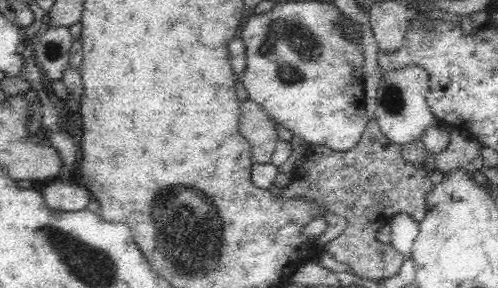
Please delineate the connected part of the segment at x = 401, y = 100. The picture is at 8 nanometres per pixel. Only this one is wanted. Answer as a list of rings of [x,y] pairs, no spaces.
[[[409,65],[390,73],[384,73],[383,81],[377,90],[376,122],[381,133],[396,146],[409,146],[423,140],[423,134],[431,128],[434,115],[426,102],[427,72],[423,67]]]

